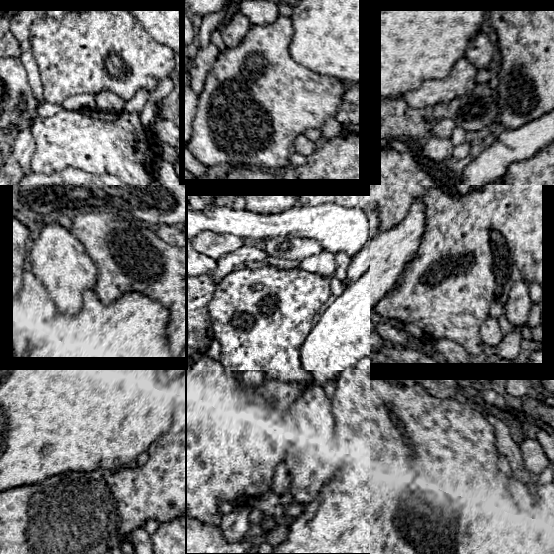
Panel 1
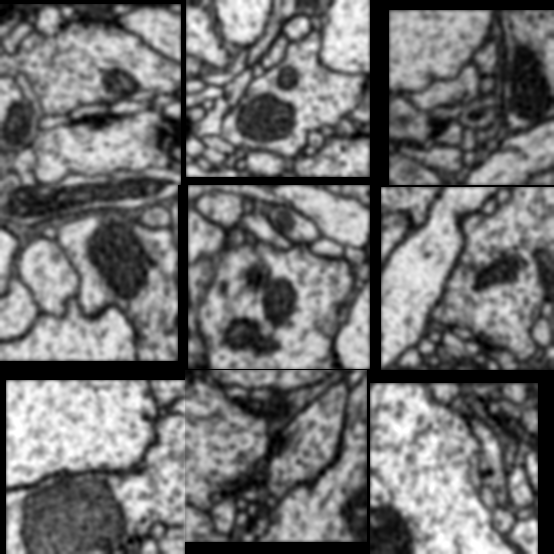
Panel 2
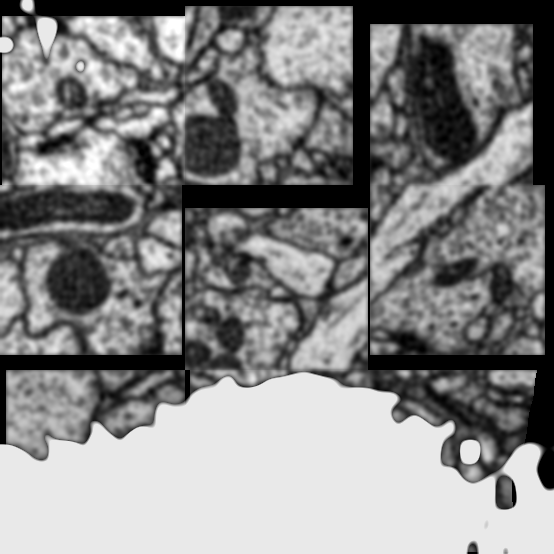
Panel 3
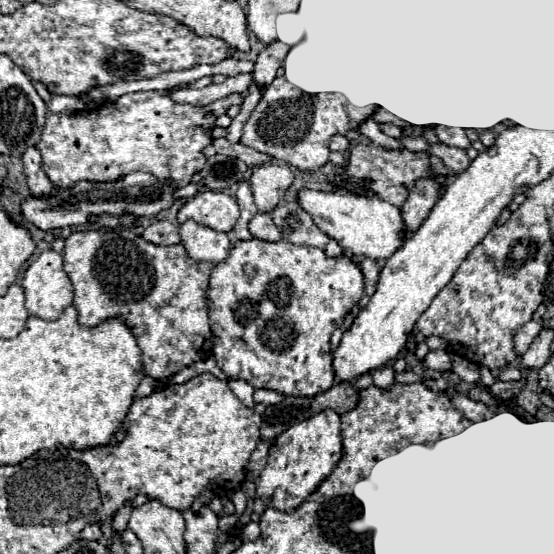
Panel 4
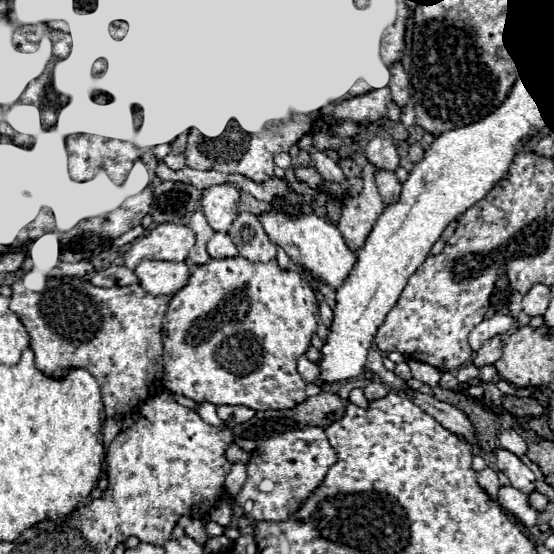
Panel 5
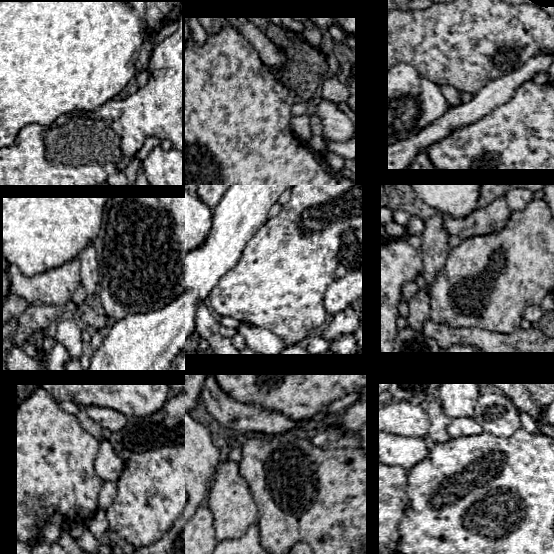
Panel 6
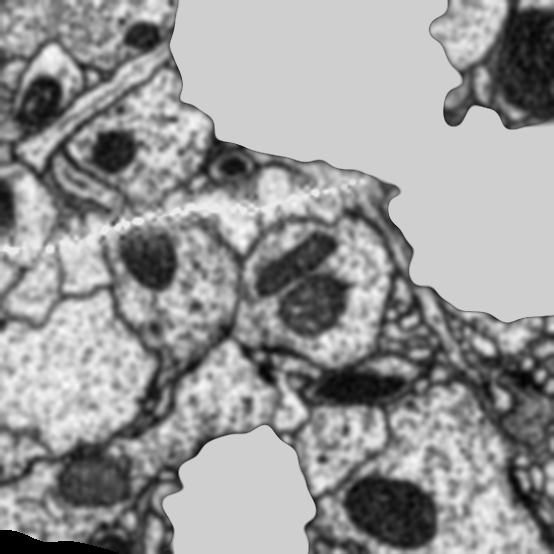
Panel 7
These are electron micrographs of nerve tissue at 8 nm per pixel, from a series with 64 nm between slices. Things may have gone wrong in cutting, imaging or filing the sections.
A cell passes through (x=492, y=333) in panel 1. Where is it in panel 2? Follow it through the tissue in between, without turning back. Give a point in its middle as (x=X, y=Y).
(x=542, y=333)

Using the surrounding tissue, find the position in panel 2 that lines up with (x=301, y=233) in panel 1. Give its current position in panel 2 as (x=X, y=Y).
(x=298, y=211)

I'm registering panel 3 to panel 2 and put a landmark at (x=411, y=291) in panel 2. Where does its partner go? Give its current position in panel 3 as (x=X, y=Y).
(x=341, y=336)

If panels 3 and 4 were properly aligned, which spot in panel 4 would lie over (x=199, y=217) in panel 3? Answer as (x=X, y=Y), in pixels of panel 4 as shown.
(x=246, y=167)

